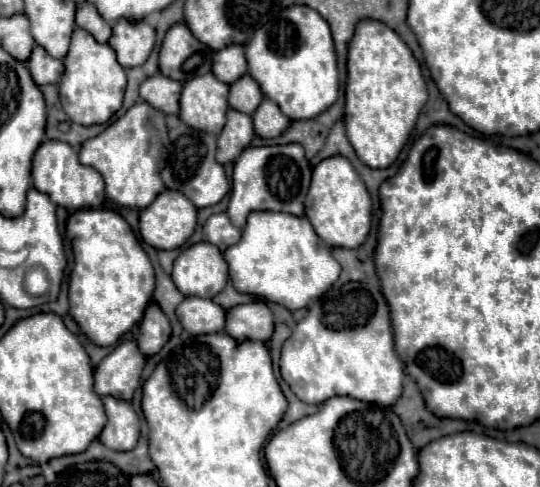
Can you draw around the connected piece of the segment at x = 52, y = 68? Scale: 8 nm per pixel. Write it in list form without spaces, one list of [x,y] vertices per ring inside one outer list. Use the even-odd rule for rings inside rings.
[[[34,47],[30,59],[26,61],[30,75],[34,79],[34,83],[38,85],[46,85],[46,83],[58,83],[58,79],[62,77],[62,61],[50,57],[42,47]]]

